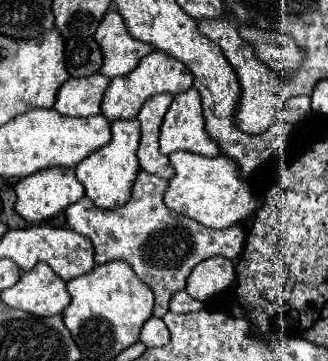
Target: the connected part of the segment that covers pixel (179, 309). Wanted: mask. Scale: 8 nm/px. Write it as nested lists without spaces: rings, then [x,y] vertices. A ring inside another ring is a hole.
[[[179,290],[171,296],[171,302],[169,302],[169,310],[171,312],[177,312],[177,314],[187,314],[187,312],[195,312],[195,310],[201,310],[203,308],[203,302],[191,298],[185,290]]]

